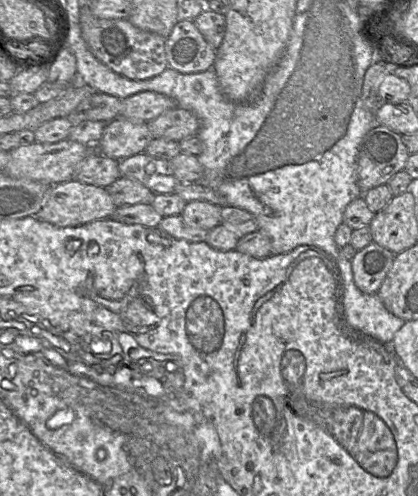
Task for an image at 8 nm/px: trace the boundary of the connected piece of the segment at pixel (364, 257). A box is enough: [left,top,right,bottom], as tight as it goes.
[351,242,395,294]

